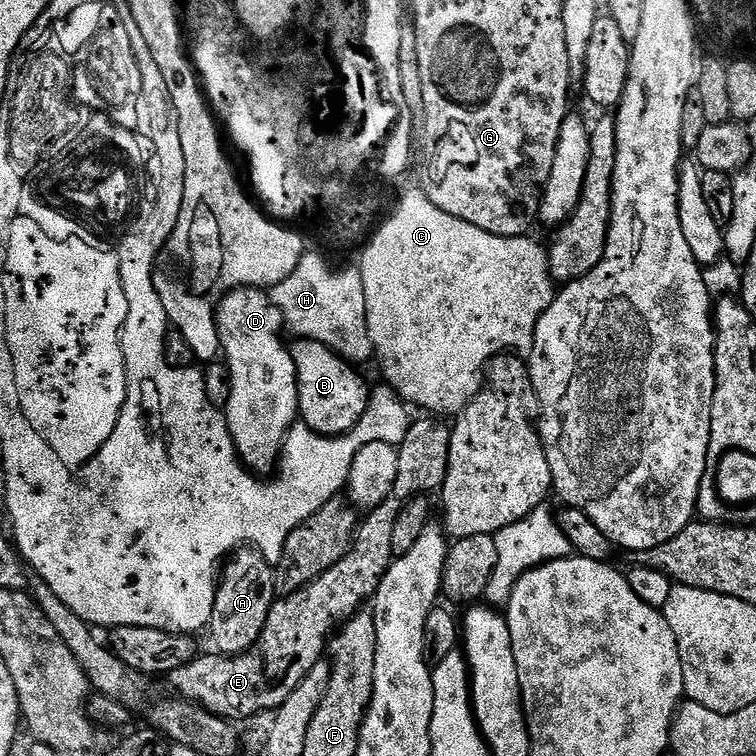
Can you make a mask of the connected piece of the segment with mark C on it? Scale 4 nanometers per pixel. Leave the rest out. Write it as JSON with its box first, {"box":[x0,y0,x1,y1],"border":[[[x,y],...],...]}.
{"box":[358,191,554,414],"border":[[[415,191],[408,192],[401,198],[400,205],[392,212],[392,217],[371,233],[370,239],[362,248],[364,253],[360,256],[358,267],[362,278],[362,290],[366,294],[368,333],[372,339],[375,359],[377,361],[380,359],[380,368],[384,371],[383,383],[389,384],[405,404],[413,409],[425,408],[428,411],[425,413],[428,414],[440,414],[436,412],[458,414],[483,388],[484,369],[495,356],[507,353],[509,350],[516,354],[527,354],[532,351],[538,318],[542,318],[544,311],[552,305],[554,281],[552,273],[548,270],[548,253],[545,245],[531,240],[531,235],[499,236],[490,234],[486,230],[478,230],[478,226],[470,226],[470,222],[462,222],[462,218],[454,218],[454,214],[446,214],[446,210],[438,210],[438,206],[430,202],[424,191]]]}

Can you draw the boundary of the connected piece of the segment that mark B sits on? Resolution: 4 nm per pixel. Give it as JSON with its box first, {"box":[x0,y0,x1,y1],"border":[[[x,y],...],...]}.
{"box":[290,339,369,436],"border":[[[297,339],[290,351],[296,367],[299,419],[319,436],[342,436],[360,421],[368,408],[369,389],[355,372],[353,365],[317,340]]]}

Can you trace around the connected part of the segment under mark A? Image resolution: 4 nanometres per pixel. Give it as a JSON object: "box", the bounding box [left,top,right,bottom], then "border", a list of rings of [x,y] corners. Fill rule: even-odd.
{"box":[206,546,277,656],"border":[[[241,546],[227,557],[218,576],[212,616],[206,629],[207,635],[212,635],[212,644],[216,647],[213,649],[219,655],[237,656],[250,650],[258,640],[258,634],[266,624],[266,614],[270,614],[272,601],[277,599],[273,571],[273,565],[267,558],[251,546]]]}

